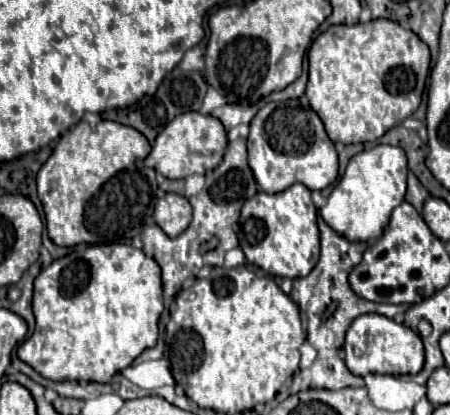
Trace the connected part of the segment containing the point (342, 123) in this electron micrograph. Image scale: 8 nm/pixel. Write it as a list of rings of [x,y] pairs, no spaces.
[[[374,19],[368,23],[328,27],[314,39],[308,50],[308,63],[306,97],[322,119],[328,137],[342,143],[364,143],[382,137],[418,109],[430,71],[430,49],[414,31],[400,27],[400,23]]]

